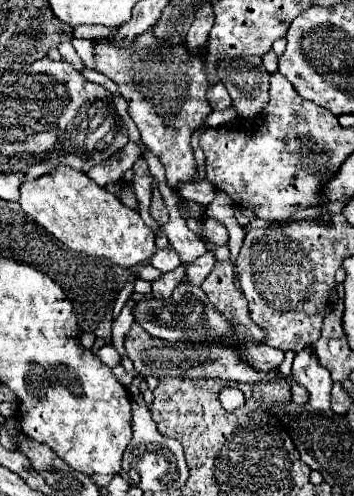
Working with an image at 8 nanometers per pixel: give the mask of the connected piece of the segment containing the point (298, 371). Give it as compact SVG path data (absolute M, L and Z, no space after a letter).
M306 347L294 357L292 365L292 379L302 385L310 395L310 405L320 411L330 409L330 389L332 379L330 373L312 357L312 349Z

